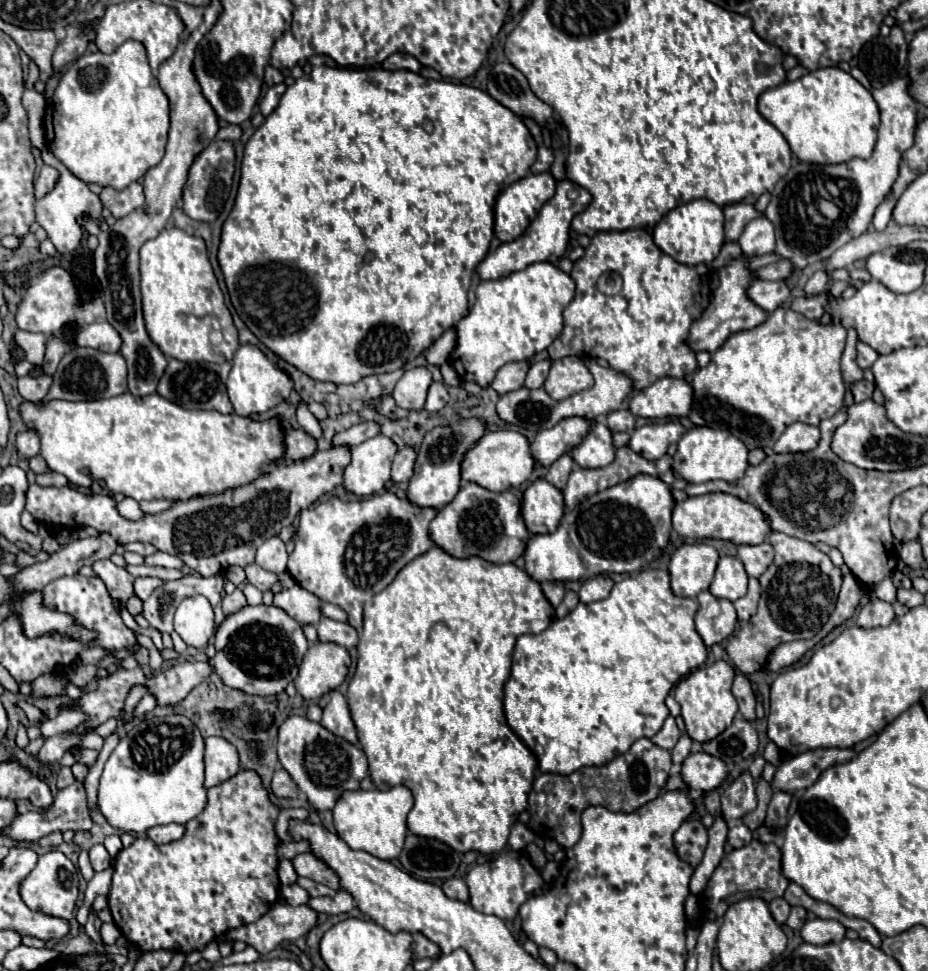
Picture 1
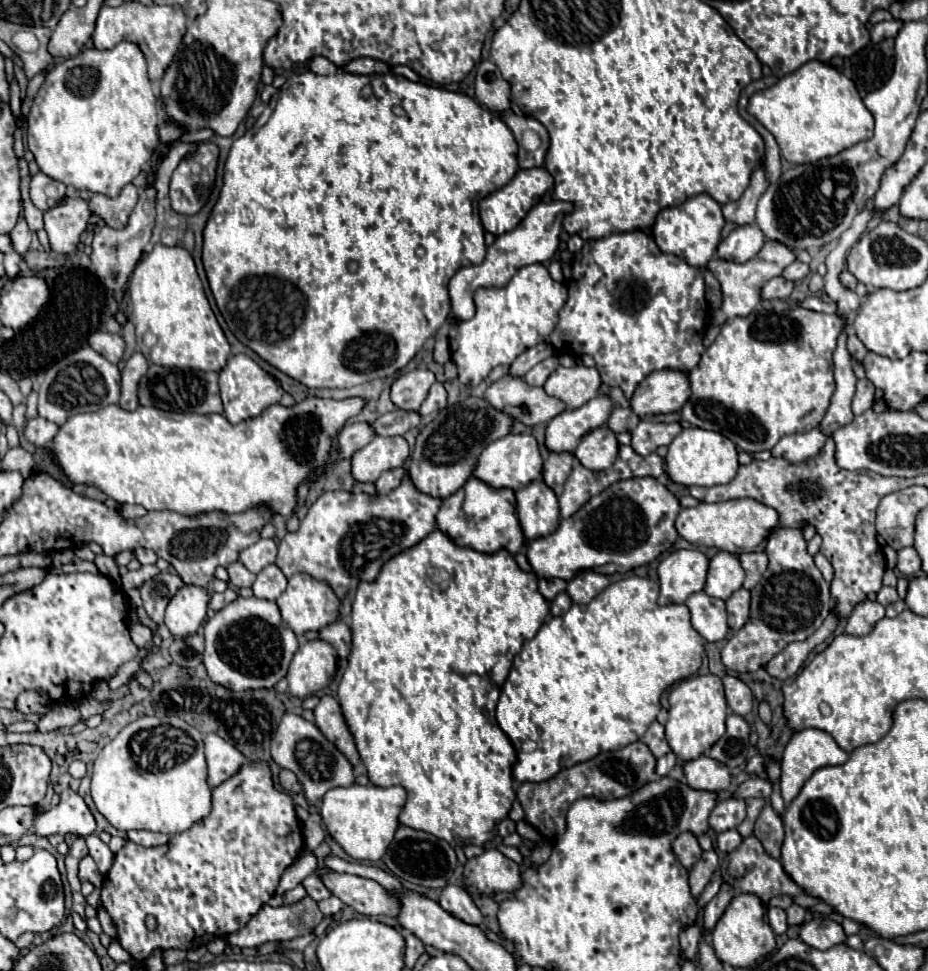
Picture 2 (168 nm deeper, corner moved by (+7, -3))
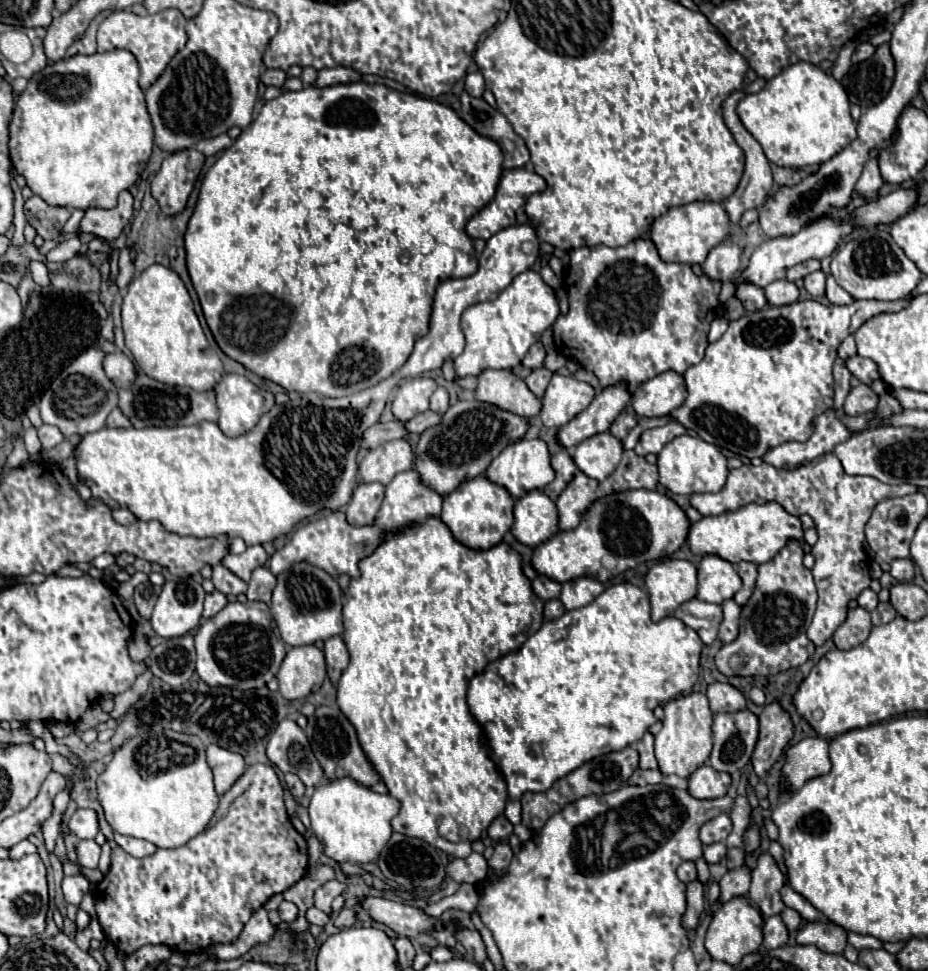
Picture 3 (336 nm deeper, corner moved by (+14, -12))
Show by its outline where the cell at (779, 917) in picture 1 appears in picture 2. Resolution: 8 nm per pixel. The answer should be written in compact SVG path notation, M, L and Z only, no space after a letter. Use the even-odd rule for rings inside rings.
M767 907L767 919L769 919L769 923L777 935L783 935L787 931L787 915L783 909Z

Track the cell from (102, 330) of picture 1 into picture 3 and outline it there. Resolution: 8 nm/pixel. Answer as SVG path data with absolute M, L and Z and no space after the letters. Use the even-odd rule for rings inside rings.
M120 350L112 352L112 354L106 354L104 360L102 360L102 366L104 366L106 376L110 376L110 380L114 380L114 384L118 388L130 384L130 380L134 380L134 376L136 376L132 360Z

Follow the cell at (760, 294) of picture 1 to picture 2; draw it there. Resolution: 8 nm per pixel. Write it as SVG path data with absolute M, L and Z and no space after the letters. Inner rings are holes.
M773 277L771 281L765 283L761 297L763 299L787 299L791 295L793 287L795 287L793 281L787 281L785 277Z

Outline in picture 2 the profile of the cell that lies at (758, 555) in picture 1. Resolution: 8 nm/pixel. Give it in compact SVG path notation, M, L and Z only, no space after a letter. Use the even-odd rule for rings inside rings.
M741 553L739 561L741 561L741 567L747 573L743 587L753 589L767 569L767 555L765 553Z

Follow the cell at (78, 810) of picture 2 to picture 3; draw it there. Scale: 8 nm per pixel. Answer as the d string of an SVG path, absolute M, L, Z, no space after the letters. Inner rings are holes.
M74 810L74 814L66 822L68 832L76 834L80 840L94 838L98 834L98 820L94 810Z

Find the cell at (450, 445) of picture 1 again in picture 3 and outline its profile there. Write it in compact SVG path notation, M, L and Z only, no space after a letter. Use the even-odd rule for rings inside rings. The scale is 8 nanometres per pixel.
M480 400L450 406L436 426L422 432L414 450L414 468L420 474L420 482L440 496L450 494L458 484L462 484L462 480L472 480L482 474L498 452L524 436L526 428L526 418L514 416L512 412L494 408Z

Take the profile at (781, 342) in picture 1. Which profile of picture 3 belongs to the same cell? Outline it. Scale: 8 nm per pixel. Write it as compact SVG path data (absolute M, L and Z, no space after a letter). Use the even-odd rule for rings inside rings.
M804 300L746 314L740 320L730 322L720 340L708 344L706 356L700 364L686 370L684 380L688 396L684 404L672 412L672 418L686 430L694 430L702 440L748 460L764 456L766 450L778 446L780 442L806 442L814 432L814 418L832 408L832 366L840 342L856 332L870 316L876 316L878 312L894 312L906 304L908 300L854 300L850 306L822 306L816 300Z

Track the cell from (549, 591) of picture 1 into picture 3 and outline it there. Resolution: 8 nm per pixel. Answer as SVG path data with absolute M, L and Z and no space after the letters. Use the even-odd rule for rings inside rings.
M538 576L534 582L532 582L532 590L534 594L540 598L540 600L552 600L552 598L558 598L560 596L560 584L546 578L546 576Z

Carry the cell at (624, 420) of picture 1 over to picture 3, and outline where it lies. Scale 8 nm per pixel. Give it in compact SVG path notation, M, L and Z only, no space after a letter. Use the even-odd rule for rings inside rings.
M622 412L610 426L610 434L616 436L618 440L624 440L628 436L628 432L638 424L636 416L634 414L628 414L628 412Z

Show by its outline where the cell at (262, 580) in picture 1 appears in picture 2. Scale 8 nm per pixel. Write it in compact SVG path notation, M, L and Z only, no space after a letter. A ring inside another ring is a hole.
M231 563L227 567L227 573L229 573L229 583L235 585L235 587L251 587L253 581L255 581L255 575L251 571L245 569L243 563Z

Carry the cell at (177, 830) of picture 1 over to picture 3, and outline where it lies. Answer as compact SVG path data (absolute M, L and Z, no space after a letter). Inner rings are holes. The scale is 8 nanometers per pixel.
M114 834L114 840L120 848L124 848L128 854L132 854L134 858L144 858L156 852L156 846L152 842L140 840L140 838L132 838L132 836L122 836L122 834Z

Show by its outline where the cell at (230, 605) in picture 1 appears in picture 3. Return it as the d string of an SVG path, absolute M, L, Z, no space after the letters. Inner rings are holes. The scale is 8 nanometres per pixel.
M216 590L216 592L208 594L206 602L204 602L204 618L210 618L210 616L218 614L226 604L228 604L228 600L226 600L226 596L222 592Z

